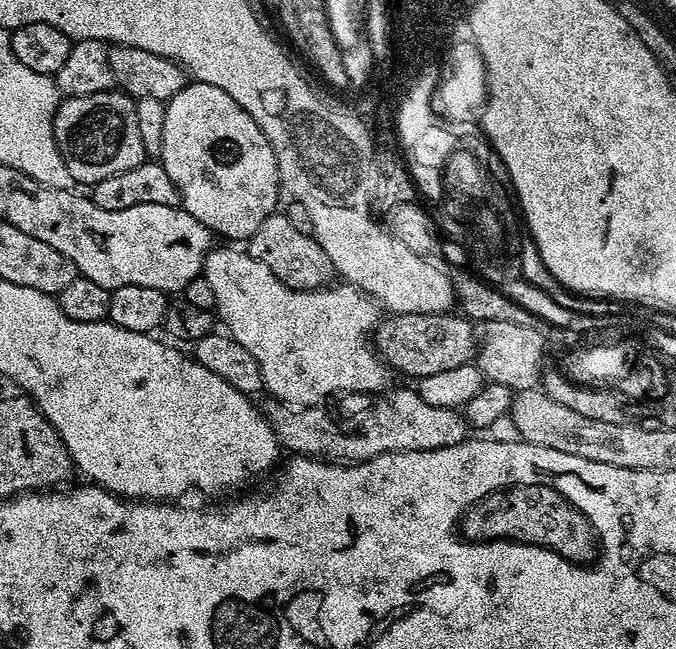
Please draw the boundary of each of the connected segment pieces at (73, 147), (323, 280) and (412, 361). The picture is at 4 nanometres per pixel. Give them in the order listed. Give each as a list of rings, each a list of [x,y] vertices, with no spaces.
[[[119,90],[61,99],[54,114],[52,133],[65,170],[85,186],[110,178],[110,174],[122,174],[122,170],[134,170],[146,160],[142,134],[138,134],[136,101]]]
[[[273,214],[258,226],[256,233],[246,241],[246,250],[262,266],[267,266],[286,286],[303,292],[313,292],[316,288],[331,285],[334,280],[334,269],[326,250],[316,241],[315,236],[302,234],[295,226],[290,226],[287,215]]]
[[[454,312],[438,315],[400,313],[387,315],[376,325],[372,340],[377,353],[388,367],[395,373],[398,371],[412,376],[414,380],[471,363],[479,347],[475,323]]]

